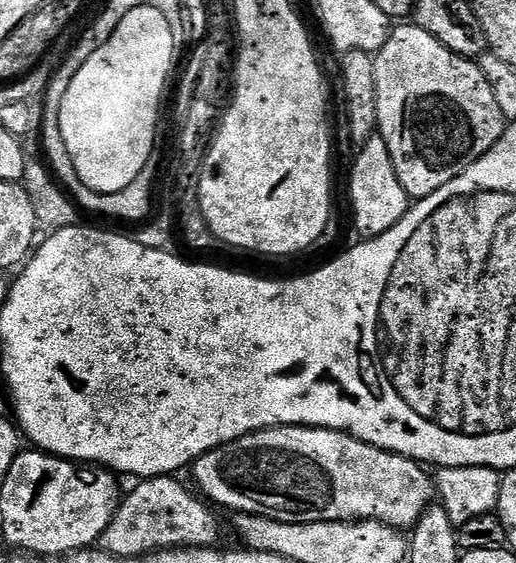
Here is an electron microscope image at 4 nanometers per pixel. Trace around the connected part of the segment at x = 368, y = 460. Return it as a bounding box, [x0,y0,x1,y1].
[192,427,432,529]

